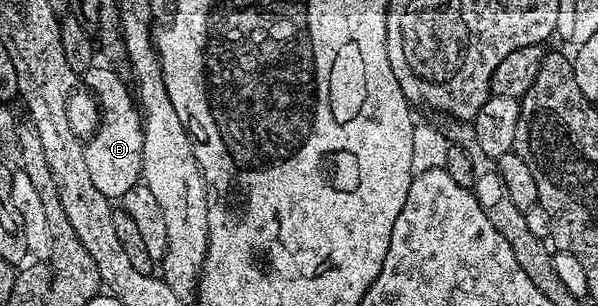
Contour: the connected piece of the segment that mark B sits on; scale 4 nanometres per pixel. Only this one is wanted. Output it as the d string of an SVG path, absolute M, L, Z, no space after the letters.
M91 65L89 69L82 73L85 85L94 93L98 107L102 113L100 125L94 137L85 144L85 164L88 173L91 174L91 180L96 189L100 190L106 199L111 201L121 200L121 197L141 180L143 163L143 131L142 120L139 108L127 85L121 77L108 67L98 67Z

